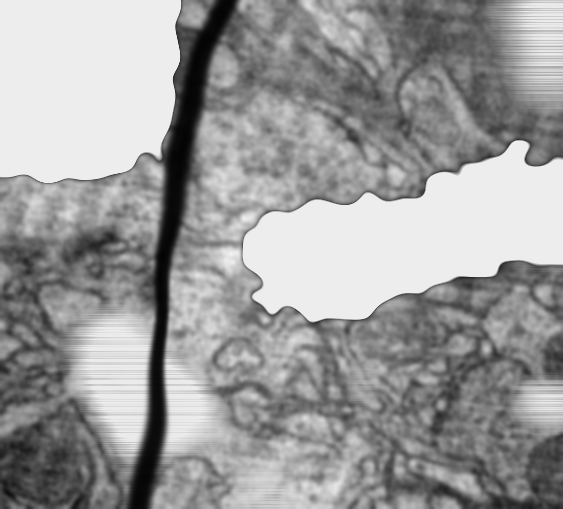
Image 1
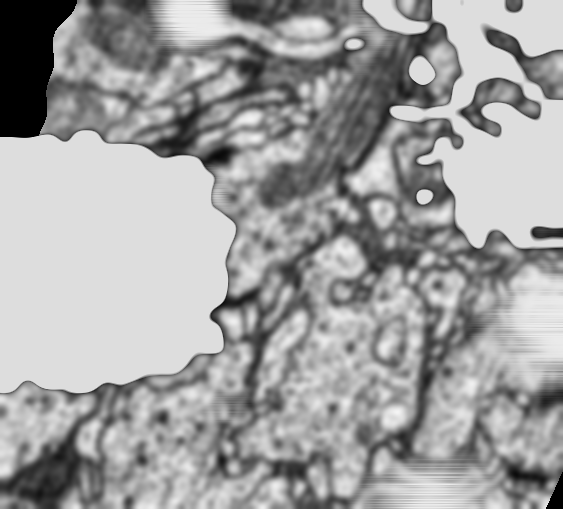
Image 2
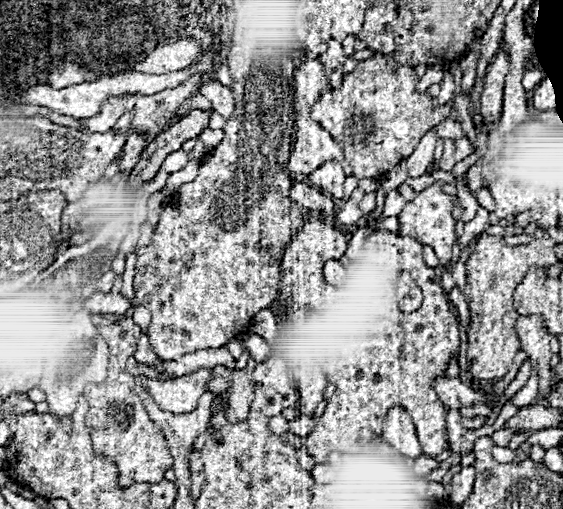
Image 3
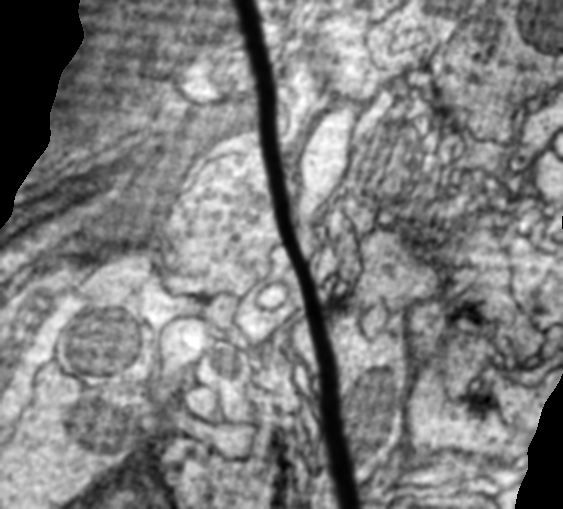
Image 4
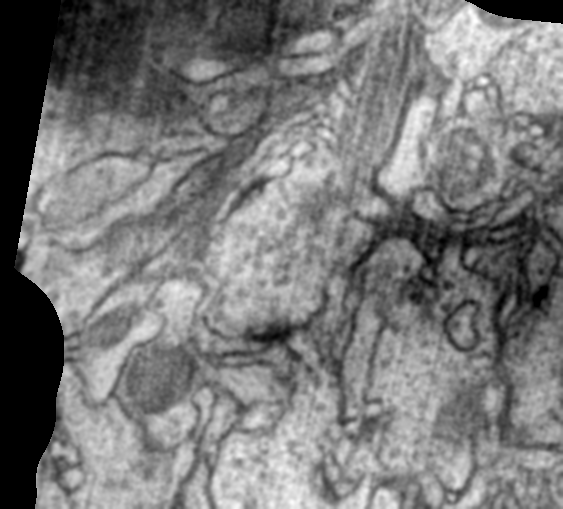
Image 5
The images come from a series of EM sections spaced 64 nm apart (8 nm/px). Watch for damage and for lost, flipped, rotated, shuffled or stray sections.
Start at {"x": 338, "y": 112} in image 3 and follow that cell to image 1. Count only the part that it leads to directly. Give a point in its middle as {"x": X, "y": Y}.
{"x": 396, "y": 337}

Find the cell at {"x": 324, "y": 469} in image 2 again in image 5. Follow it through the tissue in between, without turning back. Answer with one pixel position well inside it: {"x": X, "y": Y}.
{"x": 433, "y": 494}

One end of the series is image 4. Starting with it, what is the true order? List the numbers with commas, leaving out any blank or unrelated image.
4, 1, 5, 2, 3

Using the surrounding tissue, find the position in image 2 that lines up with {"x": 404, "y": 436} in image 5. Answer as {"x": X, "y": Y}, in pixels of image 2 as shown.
{"x": 306, "y": 433}

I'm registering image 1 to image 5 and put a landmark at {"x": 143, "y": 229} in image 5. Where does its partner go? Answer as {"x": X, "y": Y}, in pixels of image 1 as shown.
{"x": 288, "y": 25}

